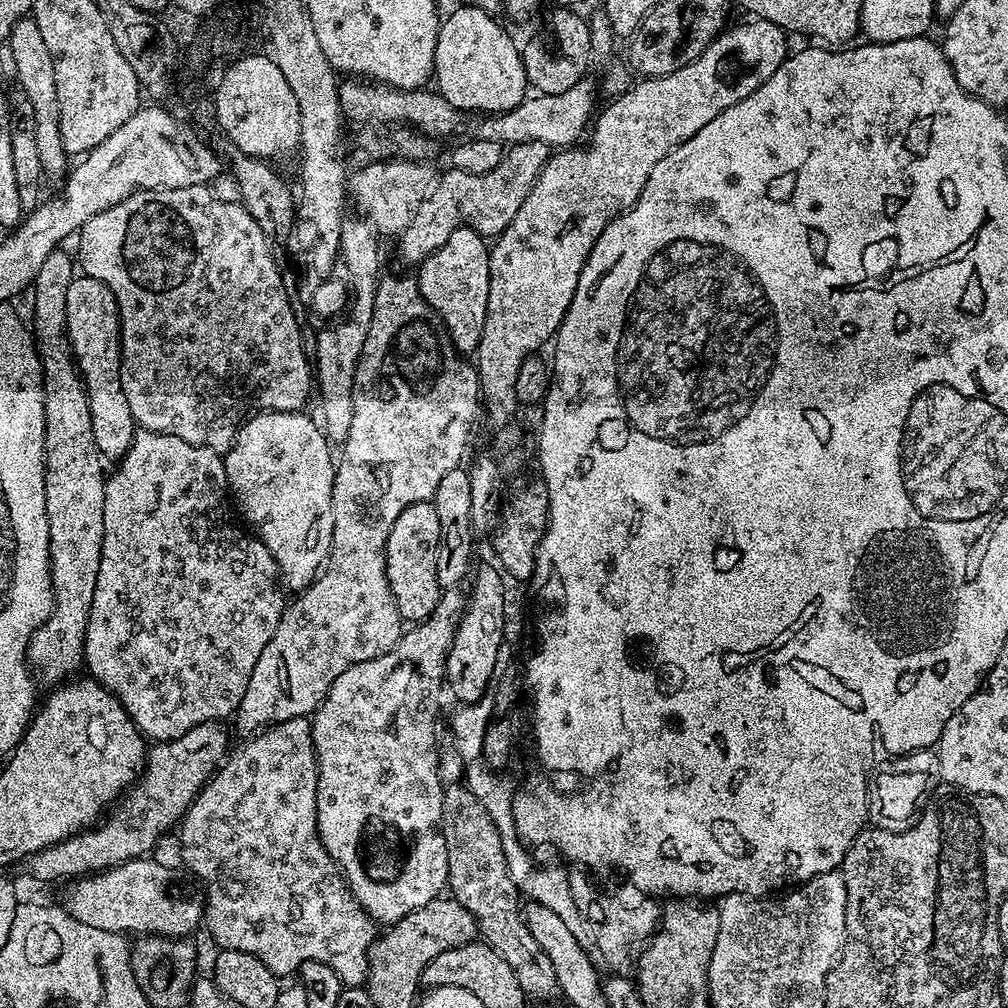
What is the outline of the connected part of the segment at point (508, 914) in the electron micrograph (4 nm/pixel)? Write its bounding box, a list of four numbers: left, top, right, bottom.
[438,742,561,1001]

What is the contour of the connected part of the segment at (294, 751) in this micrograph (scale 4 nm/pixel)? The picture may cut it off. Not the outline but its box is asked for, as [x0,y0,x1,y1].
[178,716,378,988]

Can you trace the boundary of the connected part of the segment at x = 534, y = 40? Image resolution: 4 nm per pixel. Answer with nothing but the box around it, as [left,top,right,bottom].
[520,8,594,95]

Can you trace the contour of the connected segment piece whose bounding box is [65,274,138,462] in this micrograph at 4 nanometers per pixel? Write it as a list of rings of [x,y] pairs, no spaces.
[[[83,274],[70,282],[65,298],[68,342],[87,390],[95,446],[105,459],[116,462],[128,452],[138,430],[122,389],[120,307],[105,283]]]

